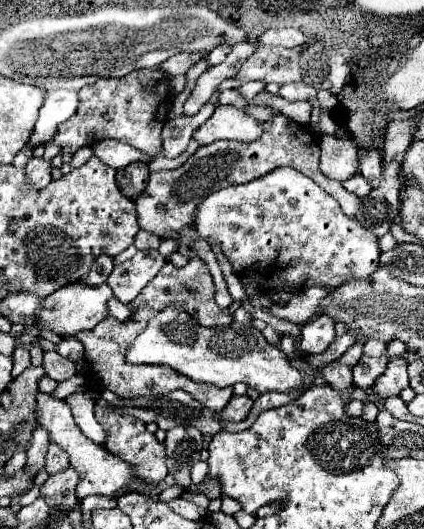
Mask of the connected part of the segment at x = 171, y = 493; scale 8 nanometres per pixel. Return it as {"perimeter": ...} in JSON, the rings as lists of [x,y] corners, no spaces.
{"perimeter":[[[170,485],[170,487],[166,487],[164,491],[160,491],[160,495],[158,495],[158,501],[170,503],[170,501],[178,499],[182,493],[184,493],[184,487],[176,487],[176,485]]]}

